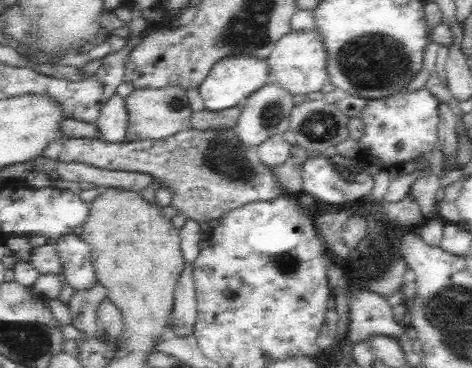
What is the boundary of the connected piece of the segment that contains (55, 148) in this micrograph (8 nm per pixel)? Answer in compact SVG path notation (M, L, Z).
M193 127L163 140L107 142L103 139L63 137L50 142L42 156L63 162L86 162L105 170L141 172L157 179L172 194L179 215L199 224L220 219L225 212L255 200L273 200L283 194L270 167L261 162L256 147L245 146L234 128L197 130Z

